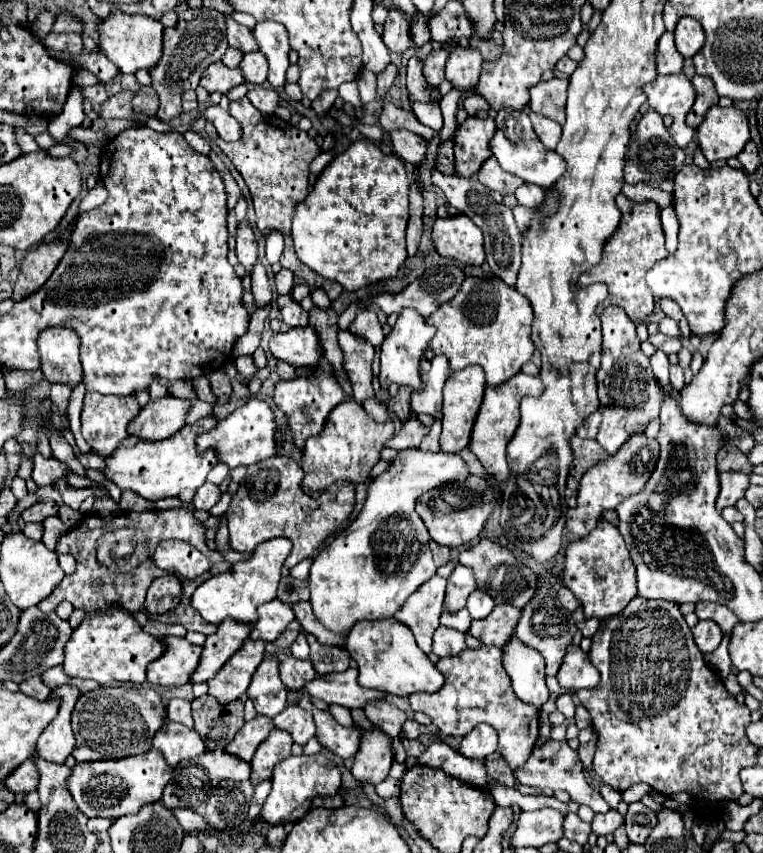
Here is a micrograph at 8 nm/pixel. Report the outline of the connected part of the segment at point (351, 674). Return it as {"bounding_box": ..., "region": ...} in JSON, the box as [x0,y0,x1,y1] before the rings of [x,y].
{"bounding_box":[303,667,385,709],"region":[[[349,667],[343,673],[317,675],[315,681],[309,681],[303,689],[311,697],[323,699],[329,705],[333,705],[333,703],[343,705],[347,709],[363,707],[371,699],[385,697],[385,693],[361,687],[359,681],[357,681],[357,669],[353,669],[353,667]]]}

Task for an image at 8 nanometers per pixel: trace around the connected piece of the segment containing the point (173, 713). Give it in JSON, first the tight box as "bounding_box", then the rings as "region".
{"bounding_box":[167,699,193,727],"region":[[[171,699],[167,705],[167,719],[183,723],[187,727],[193,727],[193,717],[191,717],[191,703],[185,699]]]}

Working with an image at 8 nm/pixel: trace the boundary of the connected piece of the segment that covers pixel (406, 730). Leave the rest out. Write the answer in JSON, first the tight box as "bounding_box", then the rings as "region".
{"bounding_box":[401,719,429,739],"region":[[[407,719],[407,721],[403,723],[403,731],[401,731],[401,737],[403,737],[403,739],[417,739],[417,737],[423,735],[423,733],[429,733],[429,727],[427,727],[427,725],[417,723],[415,719]]]}

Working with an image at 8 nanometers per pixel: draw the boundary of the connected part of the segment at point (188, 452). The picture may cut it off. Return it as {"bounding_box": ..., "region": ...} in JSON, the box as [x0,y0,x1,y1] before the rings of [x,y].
{"bounding_box":[103,417,217,501],"region":[[[205,417],[195,421],[191,427],[181,427],[173,437],[163,441],[139,441],[133,447],[119,447],[111,457],[105,459],[103,475],[115,483],[119,489],[131,489],[149,501],[159,501],[165,497],[177,497],[183,489],[199,489],[207,473],[217,465],[215,453],[207,451],[199,455],[195,449],[195,437],[209,431],[215,425],[215,417]]]}

